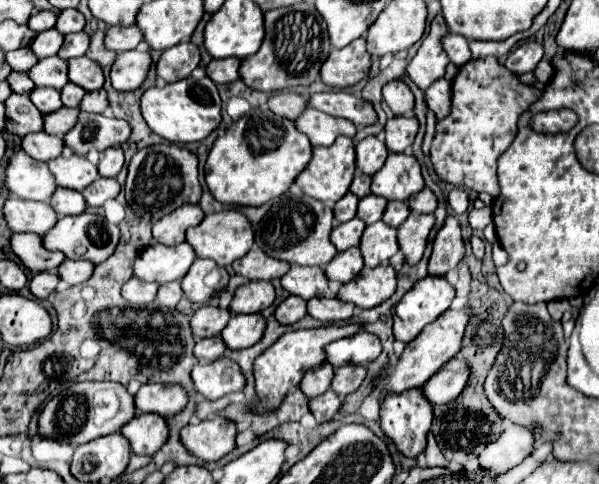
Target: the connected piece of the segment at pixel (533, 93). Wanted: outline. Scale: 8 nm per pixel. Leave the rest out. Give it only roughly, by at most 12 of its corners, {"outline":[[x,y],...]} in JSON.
{"outline":[[494,56],[466,62],[436,122],[436,176],[496,198],[496,160],[542,98]]}

